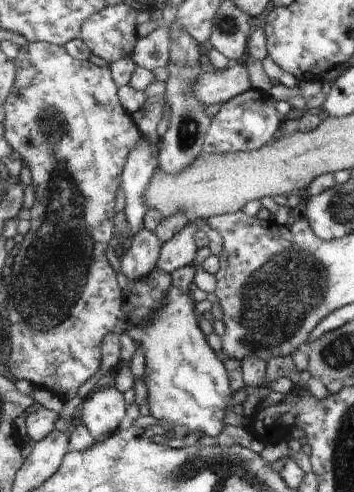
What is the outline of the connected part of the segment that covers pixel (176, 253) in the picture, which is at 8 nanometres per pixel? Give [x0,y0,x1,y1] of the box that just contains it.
[157,218,199,275]

